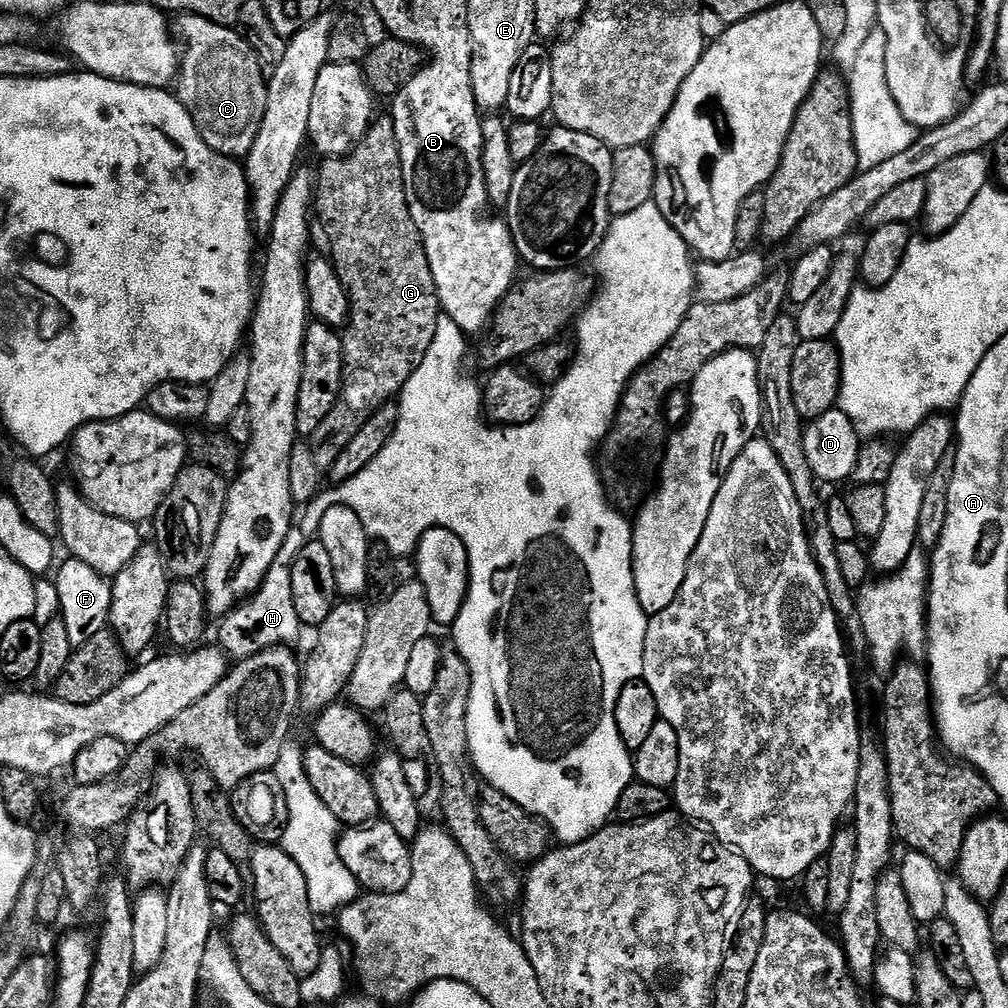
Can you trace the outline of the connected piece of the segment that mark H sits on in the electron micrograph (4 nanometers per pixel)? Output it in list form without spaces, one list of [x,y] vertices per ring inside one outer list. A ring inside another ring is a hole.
[[[299,526],[292,527],[287,532],[278,557],[271,564],[262,587],[255,596],[249,597],[243,604],[237,605],[221,621],[219,645],[225,653],[234,660],[241,661],[246,657],[274,647],[291,645],[303,631],[304,625],[298,618],[294,607],[293,574],[294,560],[306,545],[308,537]]]

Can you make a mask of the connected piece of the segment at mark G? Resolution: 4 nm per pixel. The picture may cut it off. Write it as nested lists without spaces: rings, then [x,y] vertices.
[[[391,115],[374,119],[368,132],[347,156],[328,158],[323,163],[316,172],[314,212],[320,215],[320,224],[328,235],[327,251],[350,302],[348,322],[342,332],[344,386],[340,389],[340,401],[322,418],[322,426],[318,426],[310,438],[314,462],[321,470],[331,470],[334,462],[338,462],[338,454],[350,446],[364,423],[381,406],[395,401],[414,370],[418,370],[422,358],[426,358],[426,350],[430,350],[430,342],[434,342],[434,330],[438,330],[442,309],[434,274],[430,274],[424,239],[406,202],[402,158]]]

